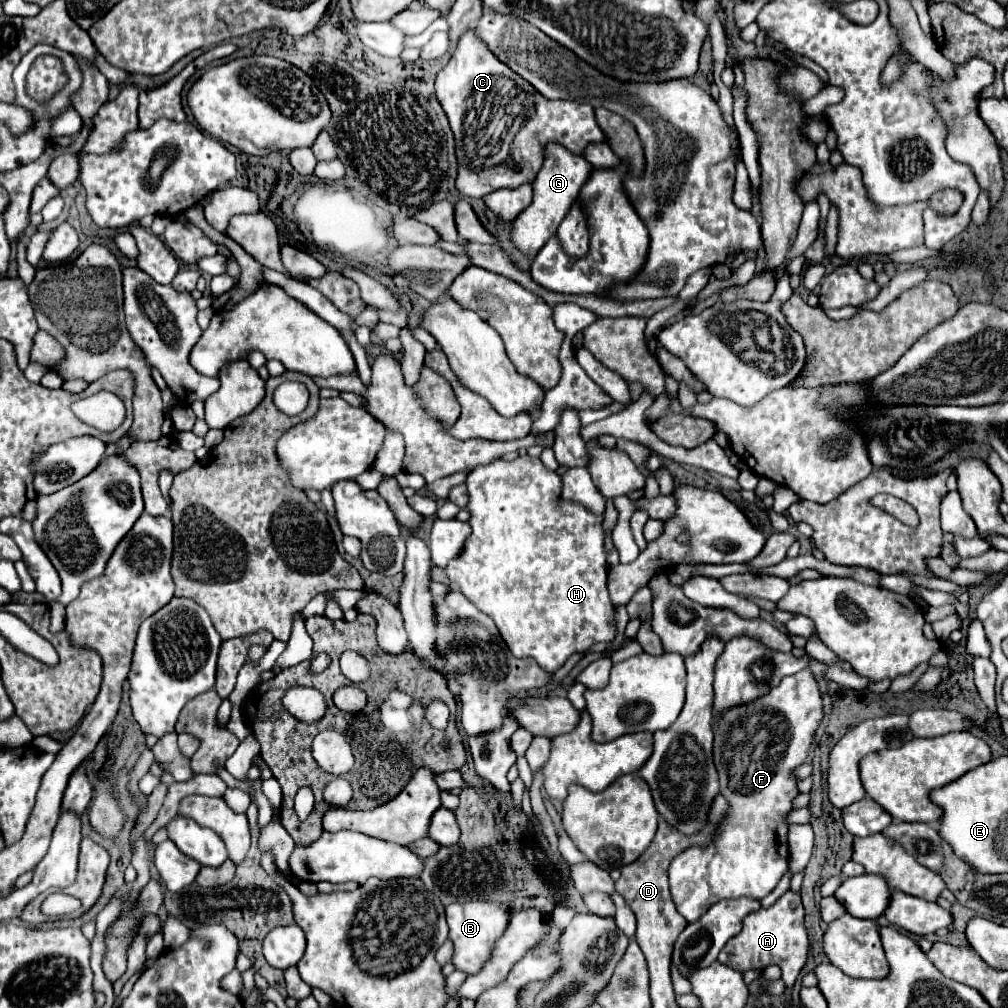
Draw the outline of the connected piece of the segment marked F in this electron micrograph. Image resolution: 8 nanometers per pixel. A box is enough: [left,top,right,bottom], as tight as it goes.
[669,669,823,923]

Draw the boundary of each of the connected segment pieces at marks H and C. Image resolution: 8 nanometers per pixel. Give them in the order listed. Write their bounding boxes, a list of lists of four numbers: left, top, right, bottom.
[[445,455,617,671],[435,29,605,197]]

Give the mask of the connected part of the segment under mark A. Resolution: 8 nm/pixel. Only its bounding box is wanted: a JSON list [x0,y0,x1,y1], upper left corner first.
[719,889,809,989]

